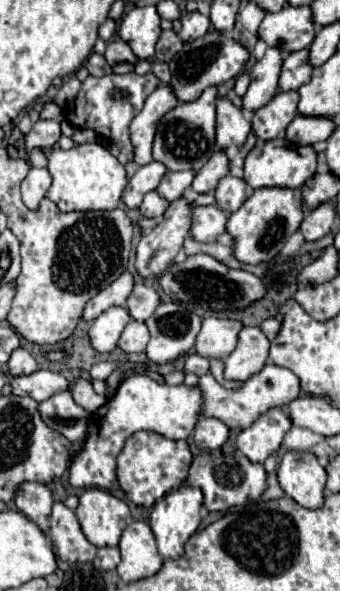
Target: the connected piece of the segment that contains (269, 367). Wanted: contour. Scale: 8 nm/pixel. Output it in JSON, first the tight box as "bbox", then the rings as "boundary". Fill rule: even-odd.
{"bbox":[200,364,300,430],"boundary":[[[266,364],[258,374],[248,378],[238,390],[226,390],[222,388],[212,374],[206,374],[200,378],[200,390],[202,390],[202,418],[218,418],[224,422],[230,430],[244,430],[248,428],[260,414],[268,412],[274,406],[284,406],[290,400],[300,396],[300,380],[294,372],[288,368],[280,368],[276,364]]]}

